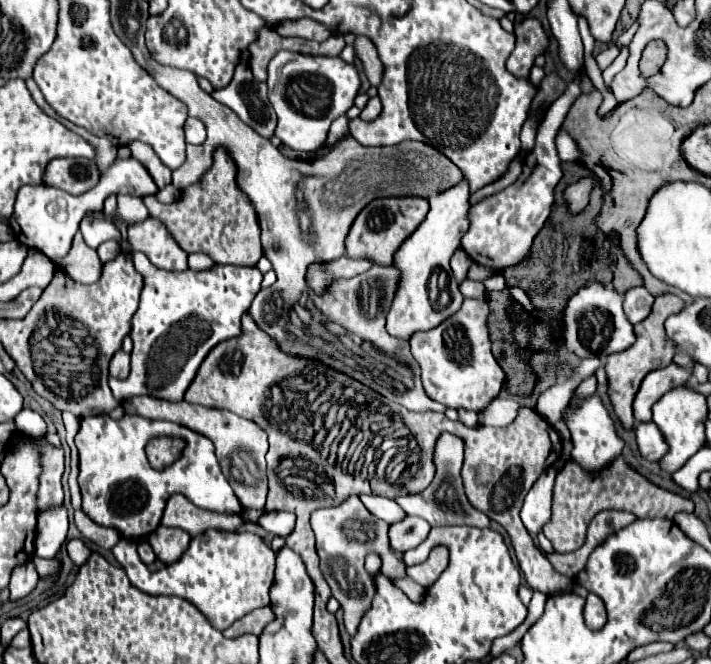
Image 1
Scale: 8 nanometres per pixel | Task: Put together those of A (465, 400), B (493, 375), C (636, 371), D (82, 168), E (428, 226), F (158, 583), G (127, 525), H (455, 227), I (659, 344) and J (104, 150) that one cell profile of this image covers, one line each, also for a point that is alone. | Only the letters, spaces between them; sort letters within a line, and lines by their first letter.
A B
C I
D
E H
F
G
J

